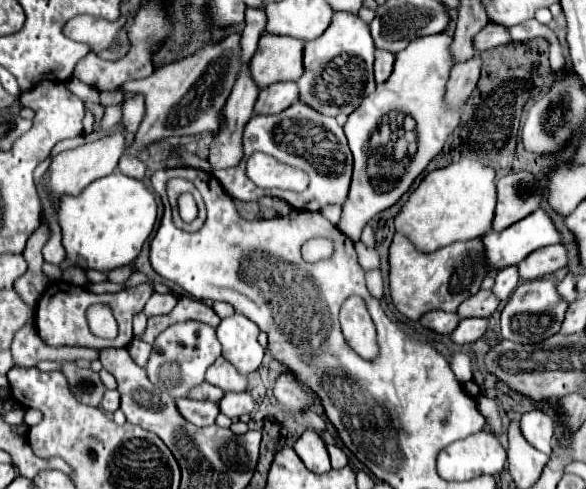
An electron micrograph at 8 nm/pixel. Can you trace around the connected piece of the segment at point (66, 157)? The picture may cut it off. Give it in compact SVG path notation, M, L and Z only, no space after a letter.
M123 125L119 127L117 133L109 135L109 137L101 137L99 141L91 141L91 143L85 143L81 147L75 147L71 151L63 151L59 153L51 167L47 169L47 173L41 177L41 183L37 187L39 191L39 199L41 199L41 223L49 225L49 239L47 243L43 245L43 259L47 263L53 263L53 265L61 265L63 259L65 259L65 249L61 245L61 229L57 225L57 219L55 219L55 213L57 213L57 203L63 195L79 195L91 181L95 179L101 179L105 175L111 175L115 169L117 169L117 163L119 163L119 157L123 155L125 151L125 137L123 137L125 129Z

